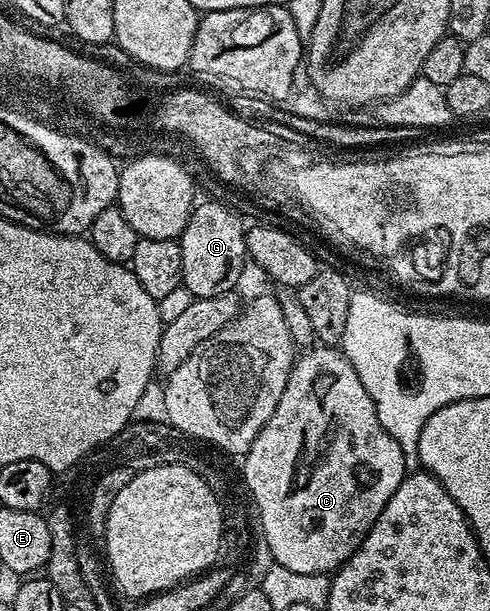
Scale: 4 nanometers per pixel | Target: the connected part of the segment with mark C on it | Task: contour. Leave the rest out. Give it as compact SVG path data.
M312 345L305 351L308 352L305 355L303 352L292 365L292 372L286 381L286 389L282 389L282 401L278 401L278 409L270 413L270 421L266 421L262 433L254 437L250 449L243 456L242 478L247 487L247 494L252 495L253 501L256 502L254 511L260 518L260 525L264 530L266 545L269 546L272 554L273 564L285 566L293 573L331 576L362 545L362 541L378 521L382 509L386 509L386 501L390 501L390 497L394 497L394 489L402 485L406 474L406 468L404 468L406 456L404 450L398 445L398 441L394 441L394 437L390 437L390 433L382 429L378 421L378 413L374 409L374 401L370 401L370 393L366 393L366 385L362 385L358 373L354 373L354 365L350 365L343 350L332 345Z

